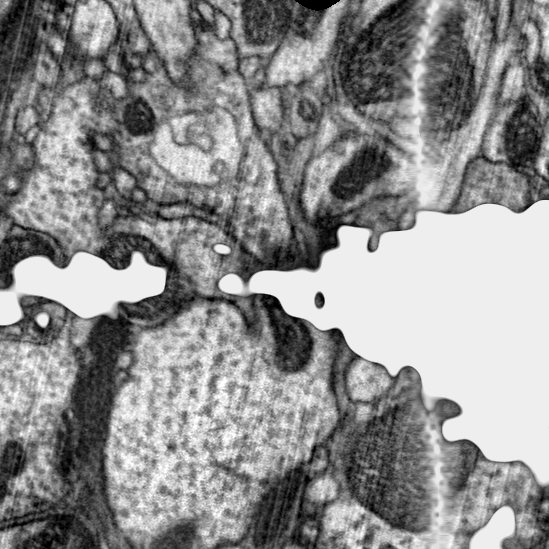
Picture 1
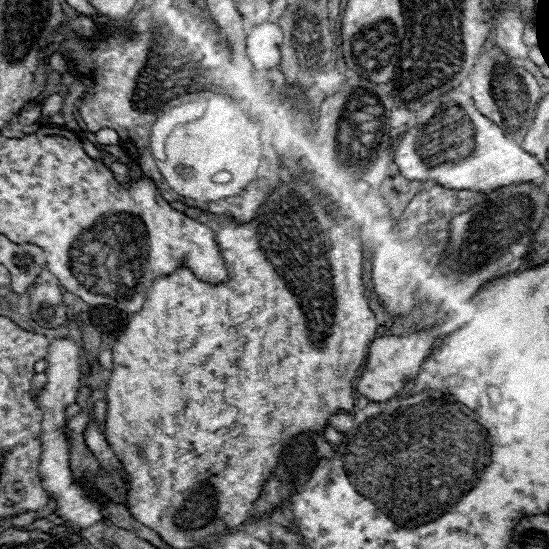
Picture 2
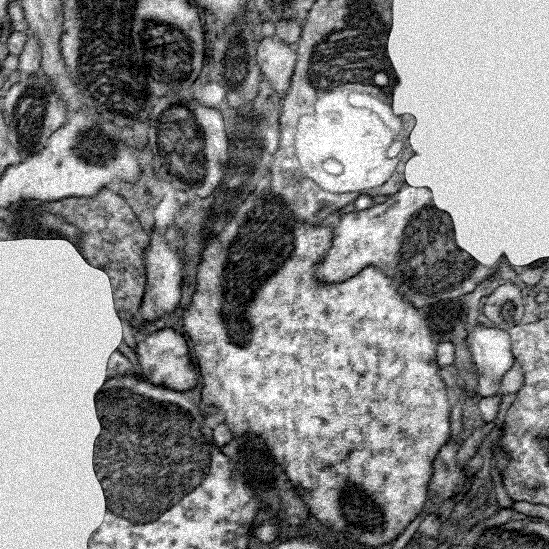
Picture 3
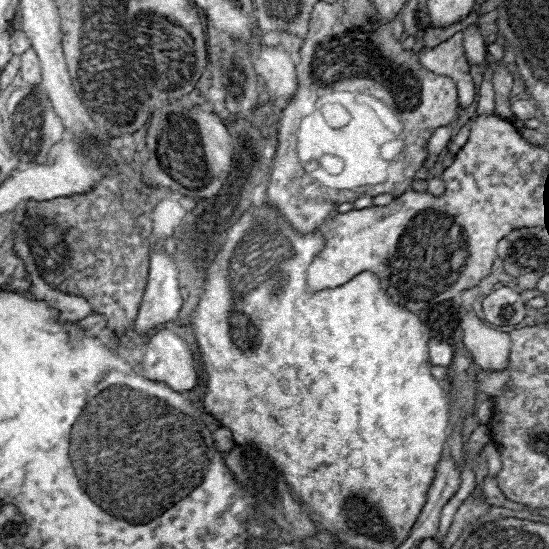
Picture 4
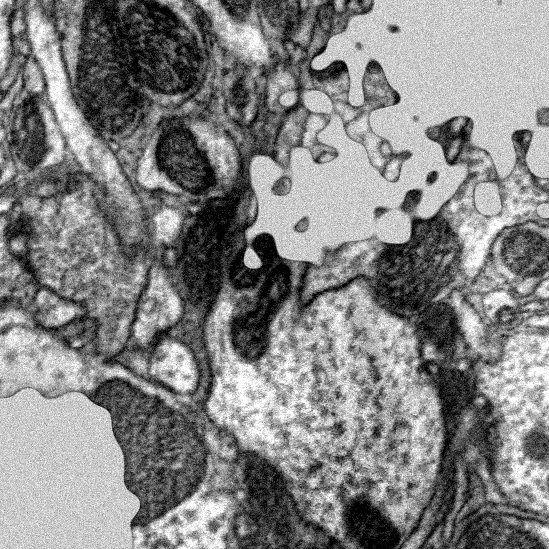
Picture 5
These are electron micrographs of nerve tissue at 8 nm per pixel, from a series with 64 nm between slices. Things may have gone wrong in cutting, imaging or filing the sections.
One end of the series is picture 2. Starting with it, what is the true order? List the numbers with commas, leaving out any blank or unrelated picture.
2, 3, 4, 5, 1

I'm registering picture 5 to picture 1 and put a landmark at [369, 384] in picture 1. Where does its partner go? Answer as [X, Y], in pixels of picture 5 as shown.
[179, 378]

